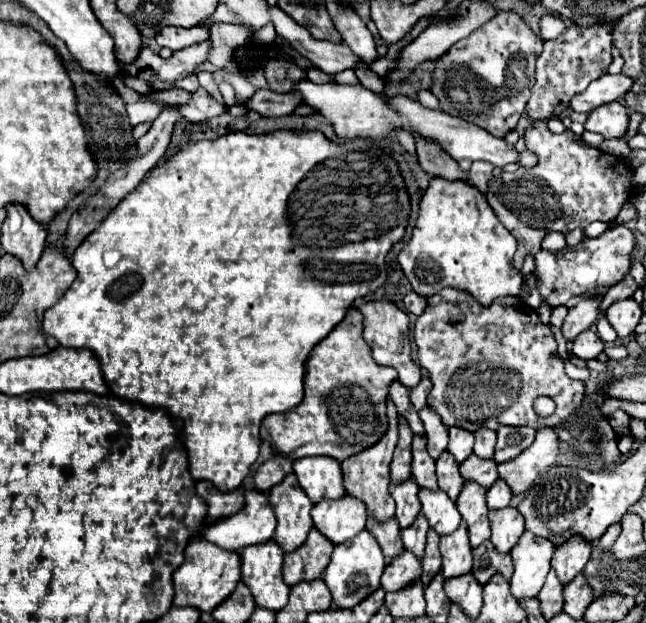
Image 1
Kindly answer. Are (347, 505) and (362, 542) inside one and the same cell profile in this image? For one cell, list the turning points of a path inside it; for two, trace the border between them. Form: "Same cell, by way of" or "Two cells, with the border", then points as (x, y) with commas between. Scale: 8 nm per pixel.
Two cells, with the border (335, 545), (345, 543), (345, 541), (352, 539), (353, 537), (355, 537), (355, 535), (357, 535), (357, 533), (360, 533), (363, 529), (366, 528)

